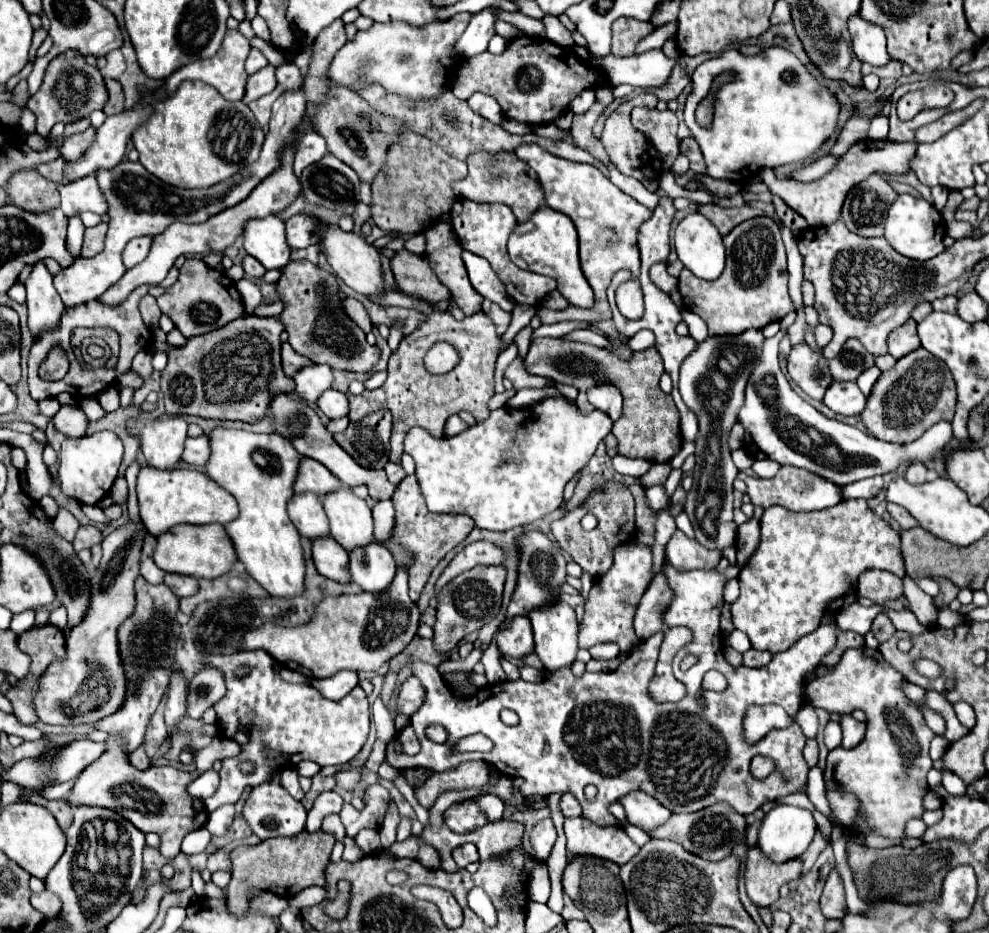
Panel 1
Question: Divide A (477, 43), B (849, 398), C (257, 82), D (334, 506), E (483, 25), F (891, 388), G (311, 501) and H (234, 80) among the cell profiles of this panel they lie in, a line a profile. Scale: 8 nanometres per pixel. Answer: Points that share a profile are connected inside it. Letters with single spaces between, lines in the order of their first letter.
A E
B
C
D
F
G
H

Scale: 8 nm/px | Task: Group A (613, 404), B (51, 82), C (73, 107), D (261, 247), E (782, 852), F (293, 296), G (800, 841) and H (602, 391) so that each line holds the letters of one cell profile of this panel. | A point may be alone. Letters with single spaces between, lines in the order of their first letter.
A H
B C
D
E G
F

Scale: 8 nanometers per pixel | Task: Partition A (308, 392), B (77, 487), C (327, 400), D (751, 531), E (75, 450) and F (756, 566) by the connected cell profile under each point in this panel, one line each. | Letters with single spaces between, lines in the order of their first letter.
A
B E
C
D
F

